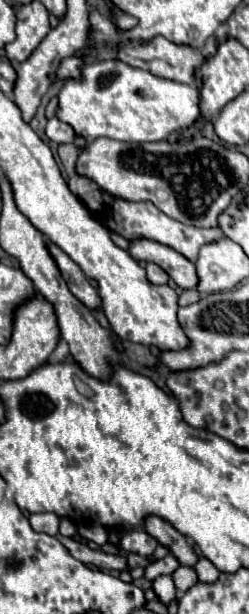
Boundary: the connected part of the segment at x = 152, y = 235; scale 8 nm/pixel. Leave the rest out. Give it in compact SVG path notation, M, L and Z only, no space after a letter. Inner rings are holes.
M72 143L72 145L60 145L58 149L58 155L66 167L66 173L70 175L70 181L68 181L68 187L70 191L82 199L82 203L88 207L88 211L92 213L92 217L96 221L100 221L102 225L106 225L110 231L126 237L128 241L134 241L134 239L152 239L152 241L158 241L166 247L172 247L174 251L182 253L186 259L190 259L192 263L198 259L198 249L204 245L204 243L210 243L210 241L216 241L220 237L224 237L224 233L218 229L218 227L210 227L210 229L204 229L204 227L194 227L194 225L184 225L172 217L168 217L166 213L162 213L158 207L154 207L152 203L132 203L132 201L122 201L122 199L116 199L104 191L100 191L96 187L96 183L92 183L90 179L80 179L76 173L74 173L74 163L76 163L76 155L80 153L80 149Z

